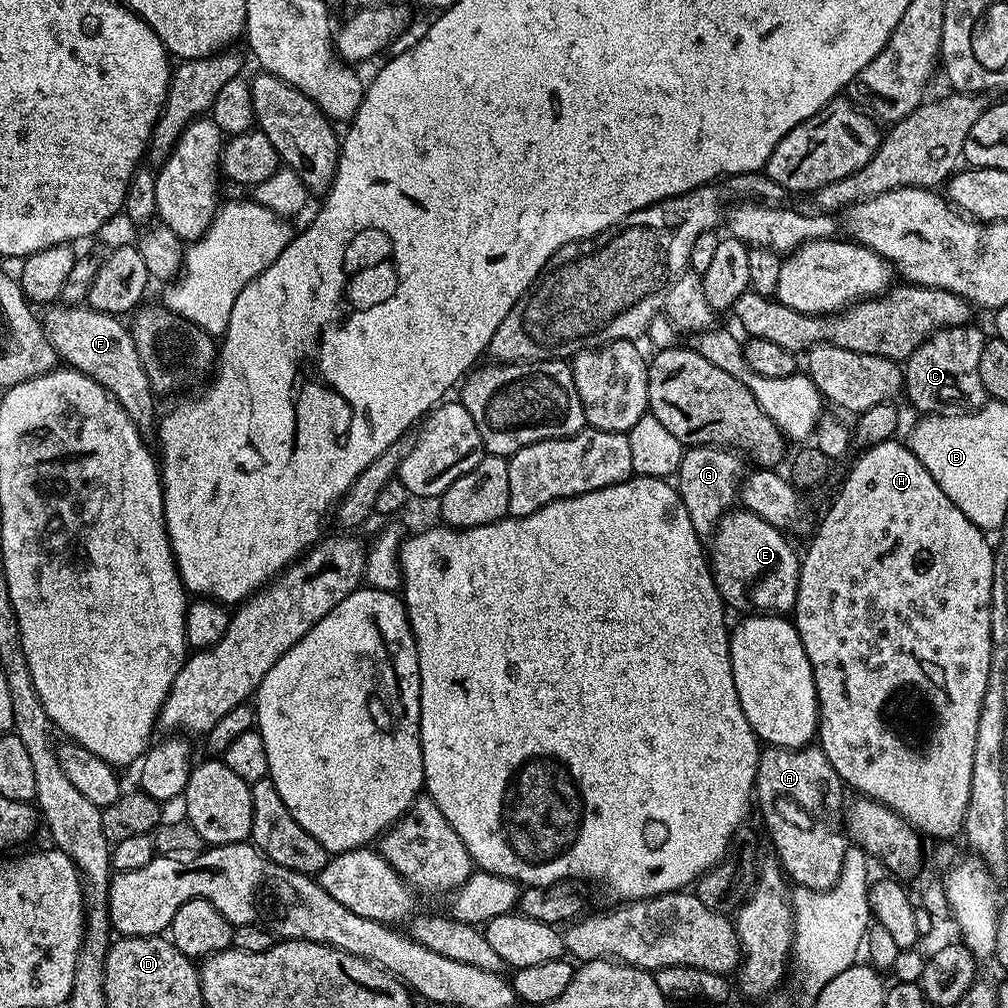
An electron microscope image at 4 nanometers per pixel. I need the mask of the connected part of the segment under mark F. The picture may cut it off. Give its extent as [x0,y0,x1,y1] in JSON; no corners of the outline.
[42,306,158,429]

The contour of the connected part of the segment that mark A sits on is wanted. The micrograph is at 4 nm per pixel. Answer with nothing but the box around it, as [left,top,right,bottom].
[754,746,850,890]

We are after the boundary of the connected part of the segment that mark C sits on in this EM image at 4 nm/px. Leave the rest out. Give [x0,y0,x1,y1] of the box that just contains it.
[902,323,986,414]

